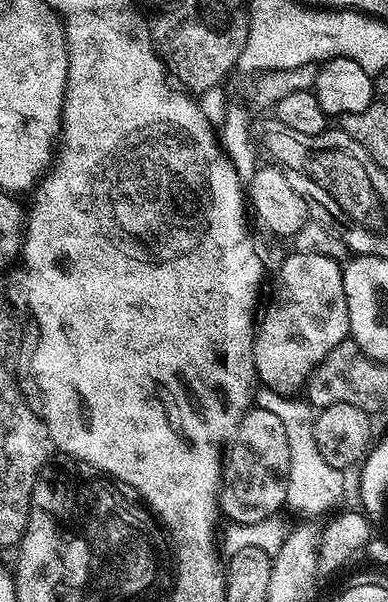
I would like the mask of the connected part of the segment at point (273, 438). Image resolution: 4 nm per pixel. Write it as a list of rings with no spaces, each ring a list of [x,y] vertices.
[[[255,406],[238,422],[236,432],[228,441],[224,458],[220,465],[220,503],[219,511],[228,515],[227,519],[234,524],[258,524],[263,520],[273,519],[279,508],[286,505],[286,486],[290,478],[290,442],[286,439],[286,426],[282,426],[276,415],[270,410]]]

